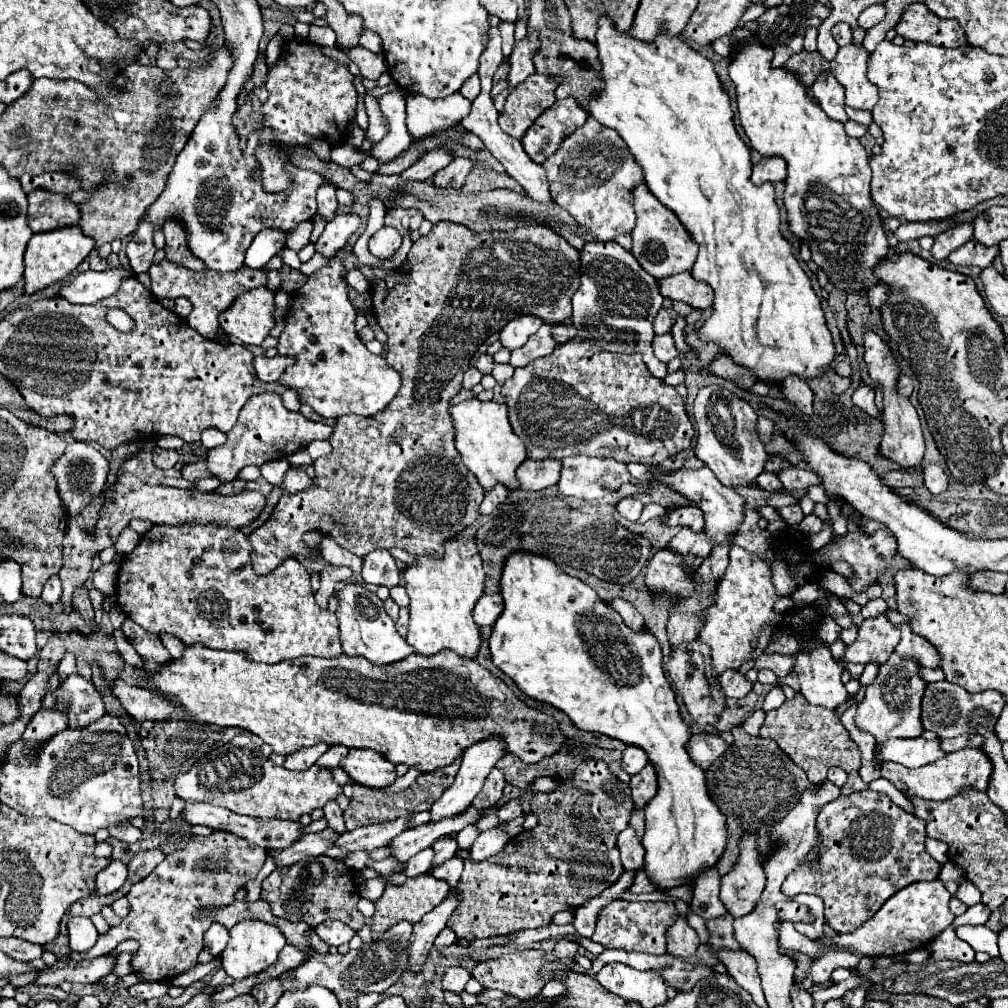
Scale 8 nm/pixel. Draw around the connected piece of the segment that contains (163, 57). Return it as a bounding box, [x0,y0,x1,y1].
[156,47,178,69]

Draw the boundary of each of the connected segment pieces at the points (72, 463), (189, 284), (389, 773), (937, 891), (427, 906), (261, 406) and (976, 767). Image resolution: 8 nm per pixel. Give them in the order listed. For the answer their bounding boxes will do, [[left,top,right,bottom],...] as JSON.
[[52,441,108,517],[148,259,266,339],[340,749,396,787],[810,879,954,983],[370,873,450,941],[208,393,332,483],[880,747,992,801]]

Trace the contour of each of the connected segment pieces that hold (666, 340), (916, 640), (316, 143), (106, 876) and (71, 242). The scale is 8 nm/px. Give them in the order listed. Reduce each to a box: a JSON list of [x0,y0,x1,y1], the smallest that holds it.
[[652,333,678,365],[896,625,938,667],[310,139,330,162],[94,861,126,895],[24,225,96,295]]

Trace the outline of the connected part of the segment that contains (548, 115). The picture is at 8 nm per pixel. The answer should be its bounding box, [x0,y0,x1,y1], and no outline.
[522,99,588,165]

